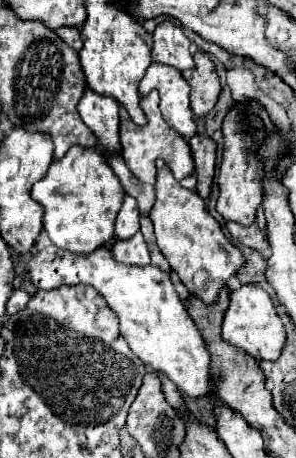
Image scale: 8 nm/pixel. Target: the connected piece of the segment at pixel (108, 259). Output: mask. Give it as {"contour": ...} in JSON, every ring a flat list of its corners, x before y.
{"contour":[[51,245,29,259,29,275,37,289,47,291,61,285,91,285,105,297,109,309,113,309,119,319,121,337,125,337,131,351,147,367,167,375,179,391,189,397,203,397,209,393,209,353,205,341,185,311,169,275,159,267,119,265,119,261,113,261,113,251,109,247,77,255]]}

